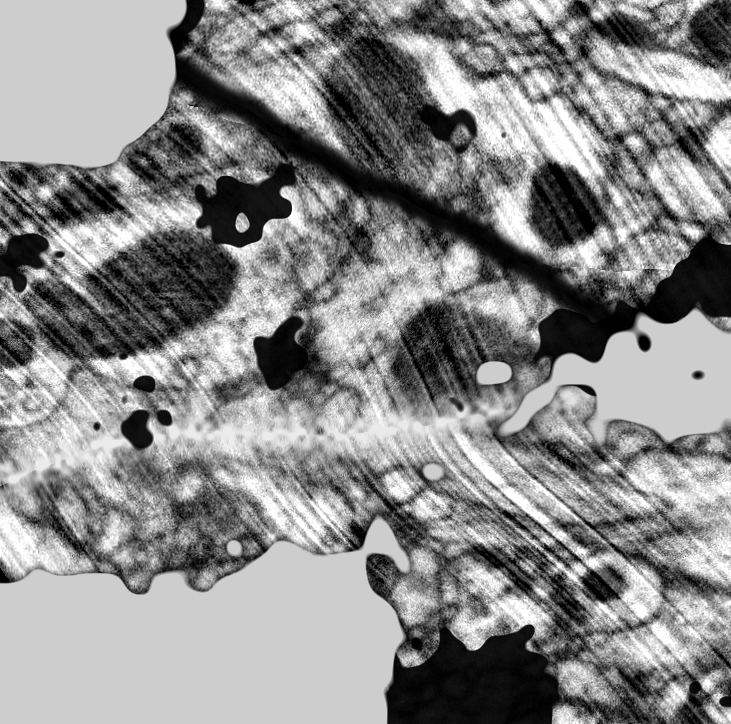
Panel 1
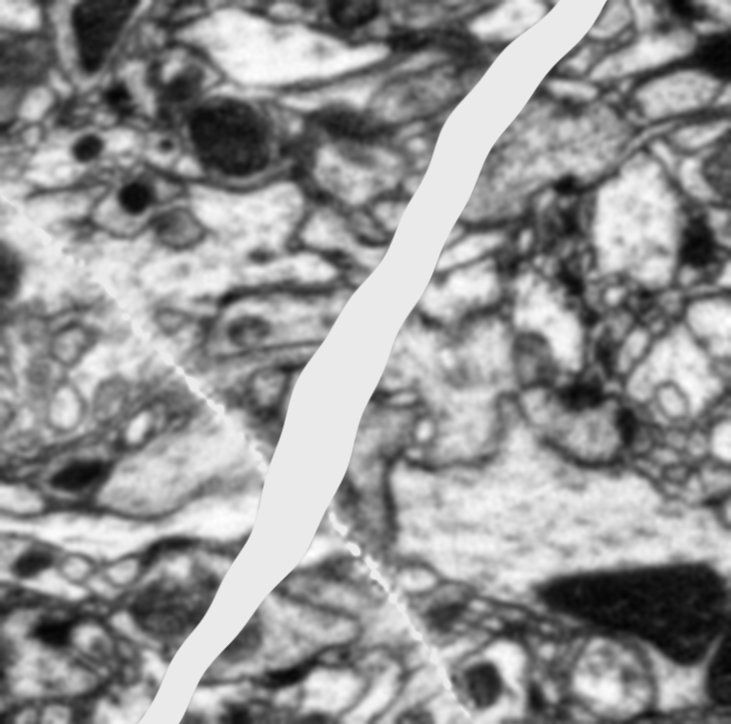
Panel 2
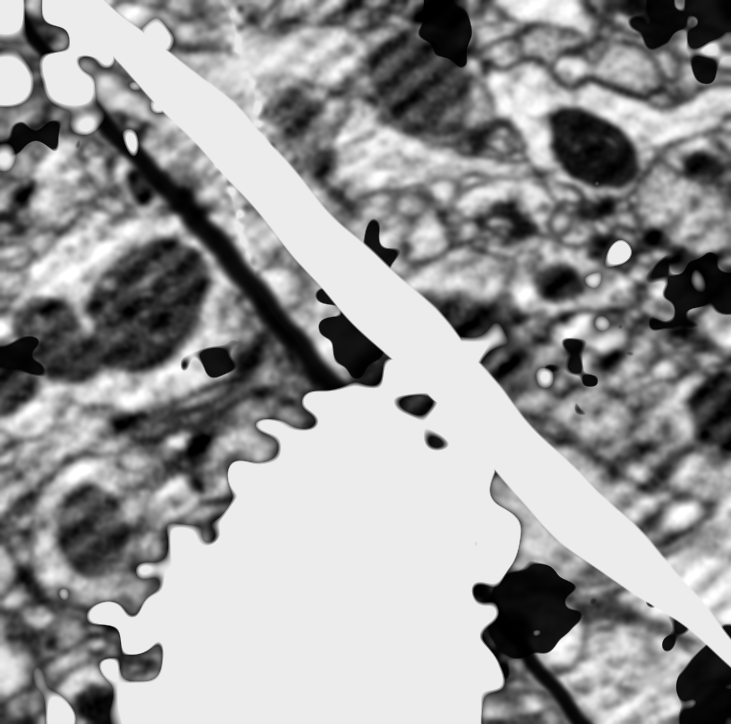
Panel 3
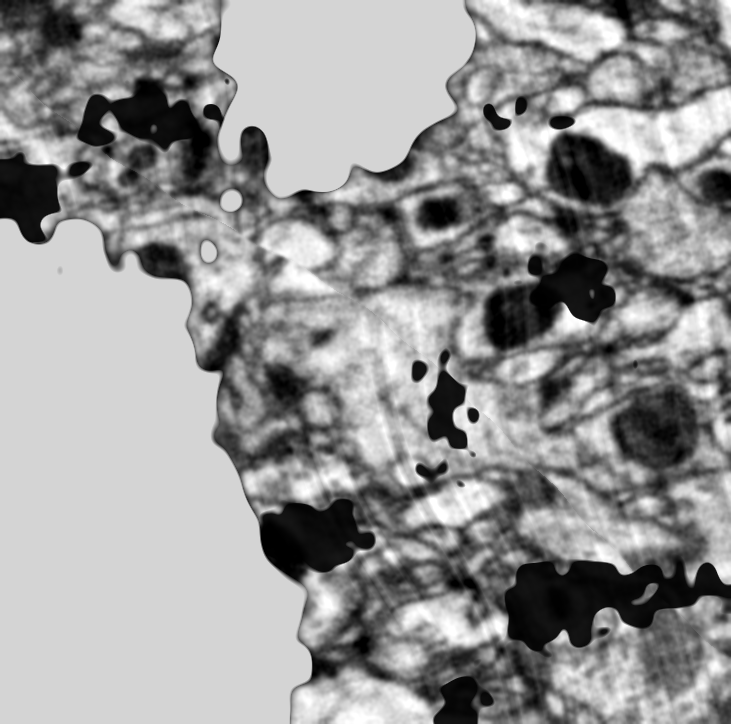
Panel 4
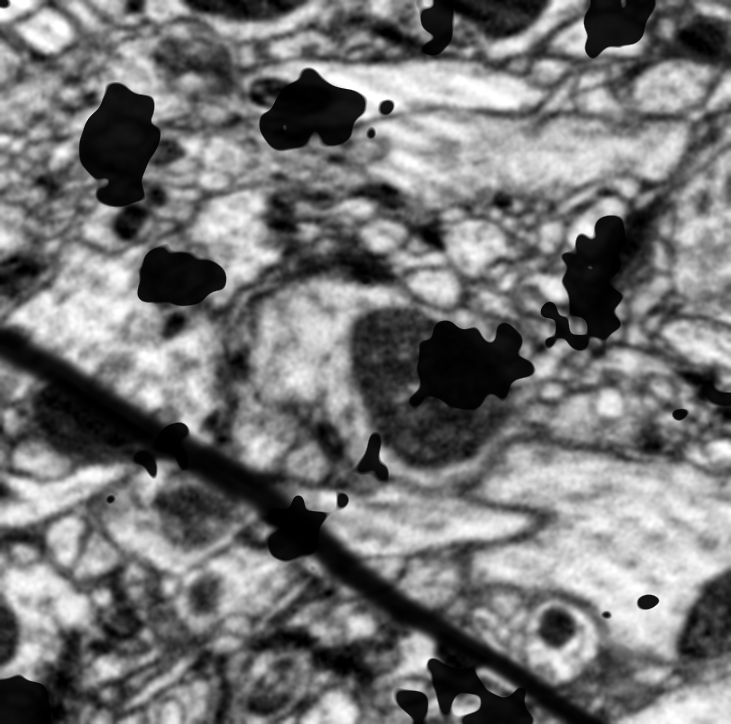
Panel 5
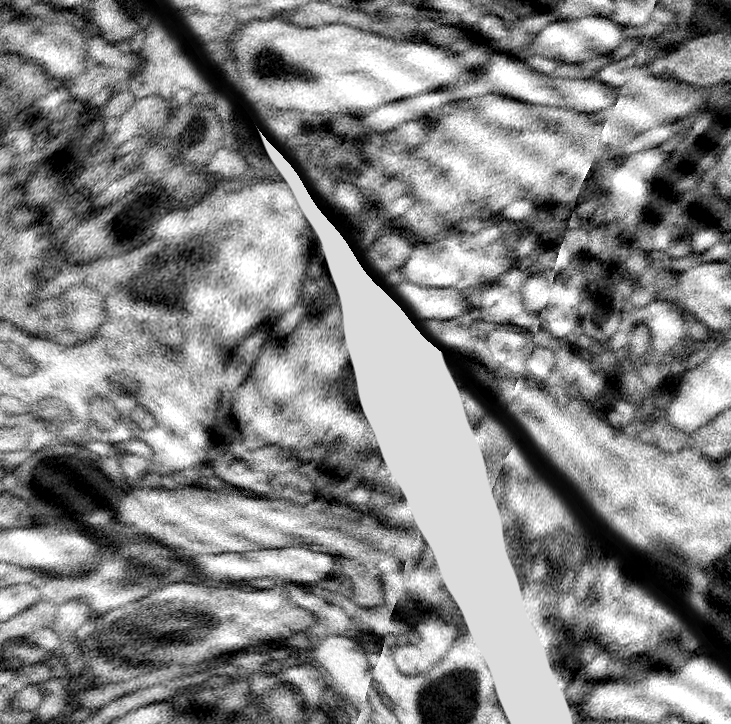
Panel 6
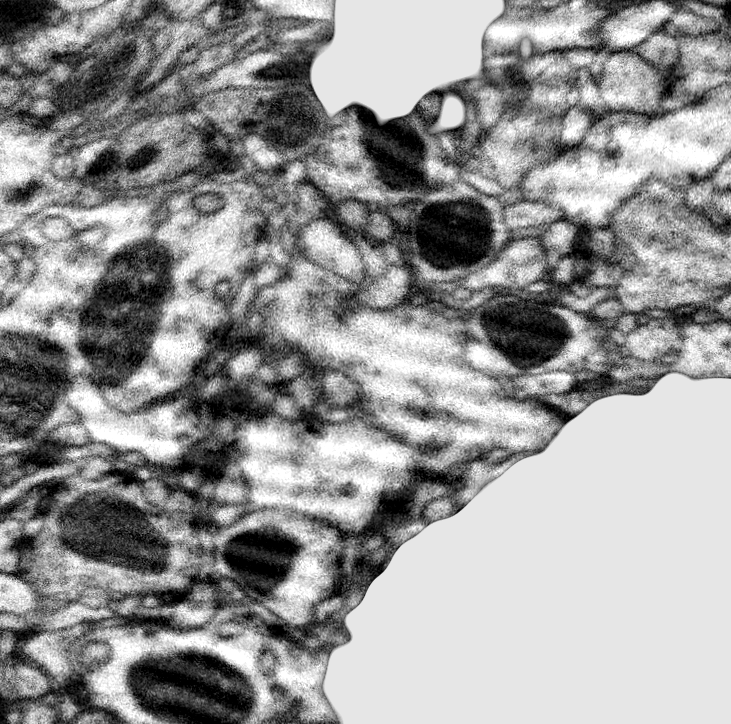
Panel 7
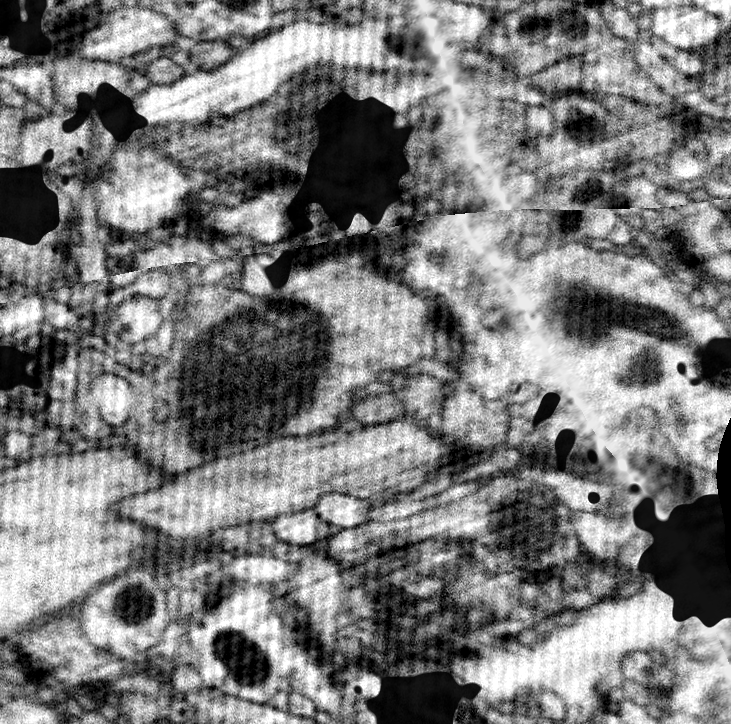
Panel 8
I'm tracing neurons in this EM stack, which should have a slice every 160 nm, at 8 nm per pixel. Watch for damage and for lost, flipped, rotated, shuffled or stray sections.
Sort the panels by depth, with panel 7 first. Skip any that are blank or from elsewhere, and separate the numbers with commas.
7, 4, 3, 1, 8, 5, 6, 2

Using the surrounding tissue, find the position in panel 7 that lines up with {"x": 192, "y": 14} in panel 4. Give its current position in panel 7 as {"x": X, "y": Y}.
{"x": 195, "y": 0}

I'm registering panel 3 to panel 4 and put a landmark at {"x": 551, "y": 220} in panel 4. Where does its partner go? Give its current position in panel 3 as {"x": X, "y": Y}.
{"x": 559, "y": 194}

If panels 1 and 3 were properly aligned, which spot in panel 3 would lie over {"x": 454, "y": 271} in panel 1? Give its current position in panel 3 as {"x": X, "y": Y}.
{"x": 434, "y": 243}

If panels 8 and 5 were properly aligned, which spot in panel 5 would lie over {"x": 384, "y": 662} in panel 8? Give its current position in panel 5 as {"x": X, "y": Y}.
{"x": 321, "y": 651}

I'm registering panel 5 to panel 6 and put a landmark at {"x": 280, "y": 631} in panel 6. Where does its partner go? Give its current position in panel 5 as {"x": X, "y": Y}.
{"x": 291, "y": 595}

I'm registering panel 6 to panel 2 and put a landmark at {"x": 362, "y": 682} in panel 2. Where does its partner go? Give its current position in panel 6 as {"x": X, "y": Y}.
{"x": 336, "y": 676}

